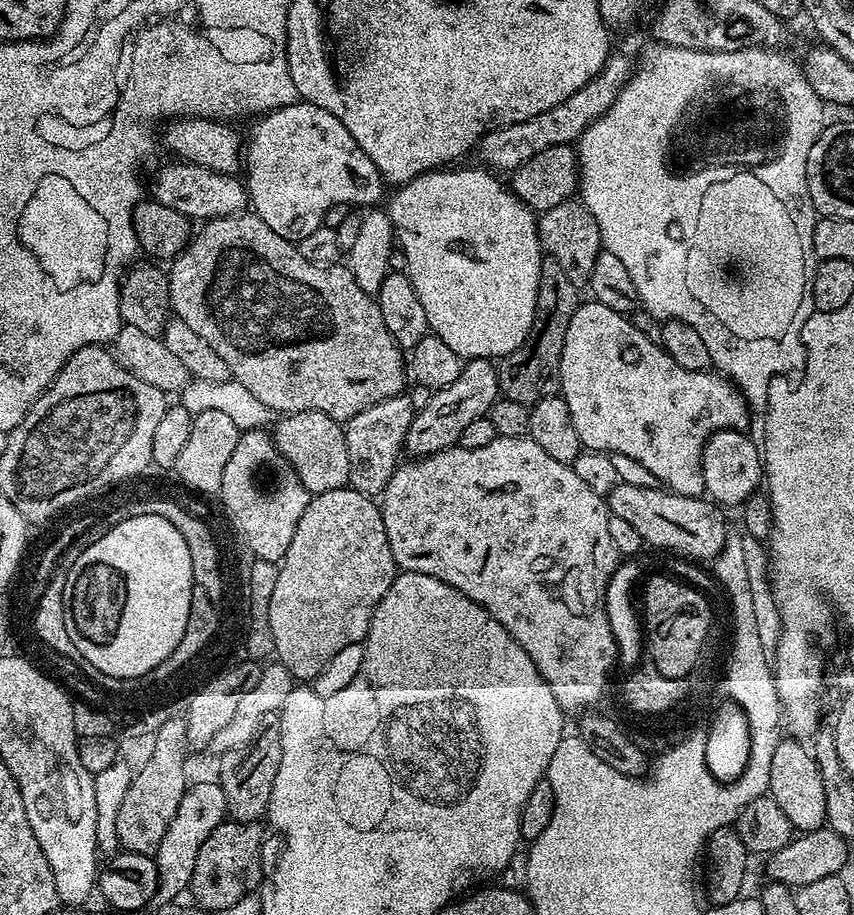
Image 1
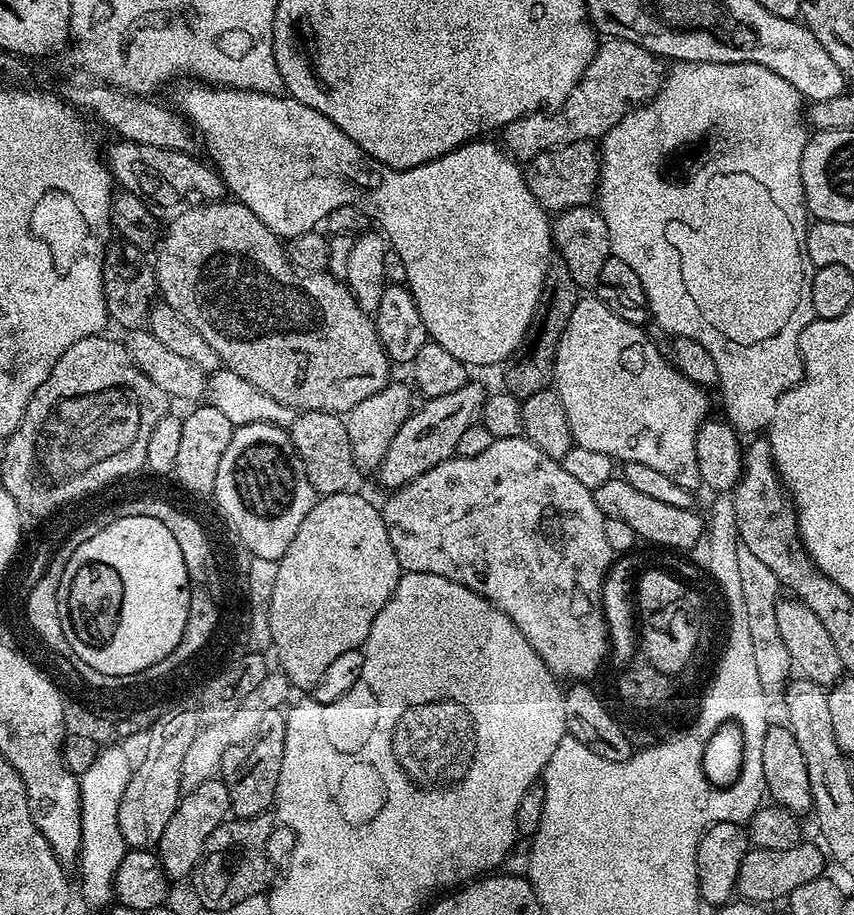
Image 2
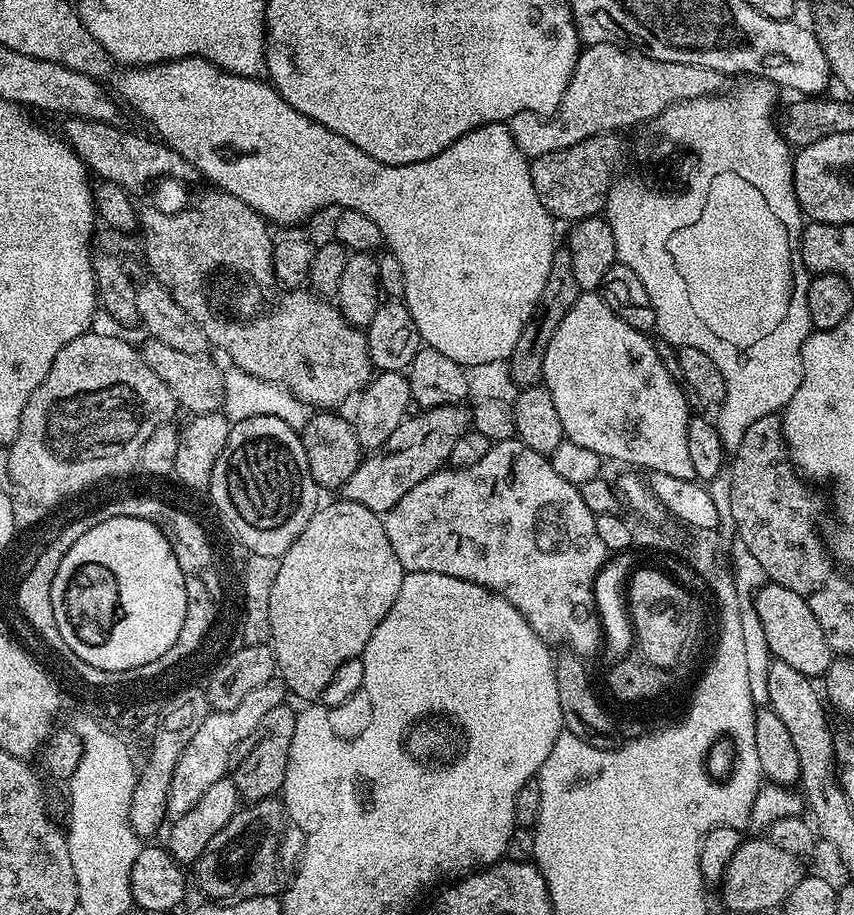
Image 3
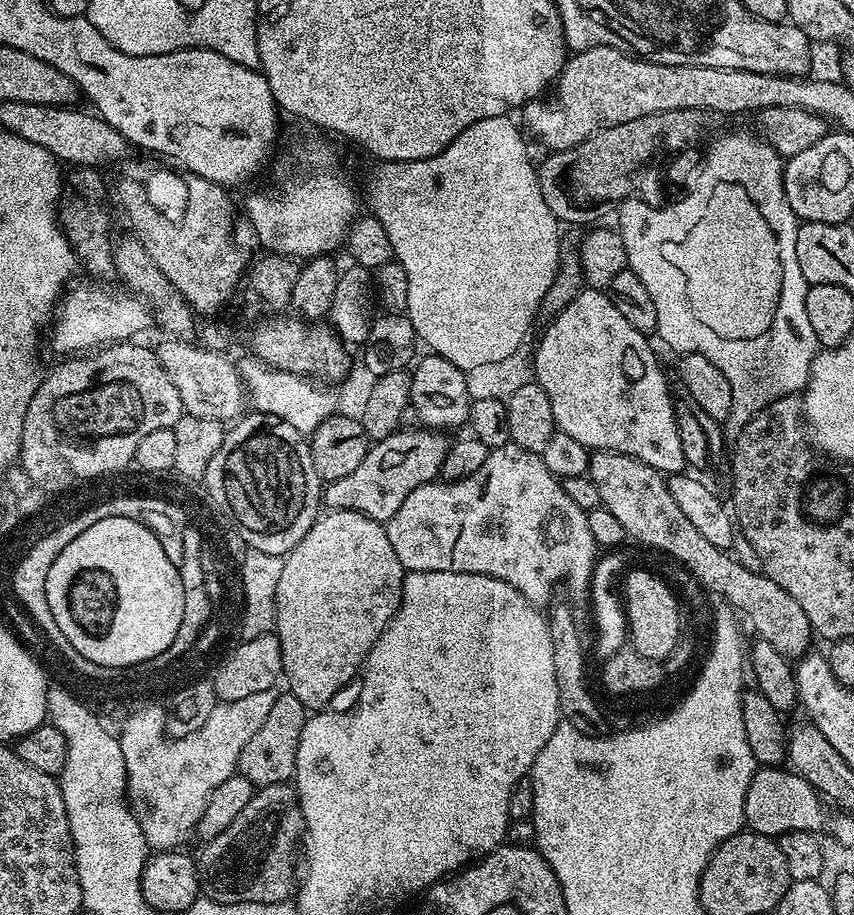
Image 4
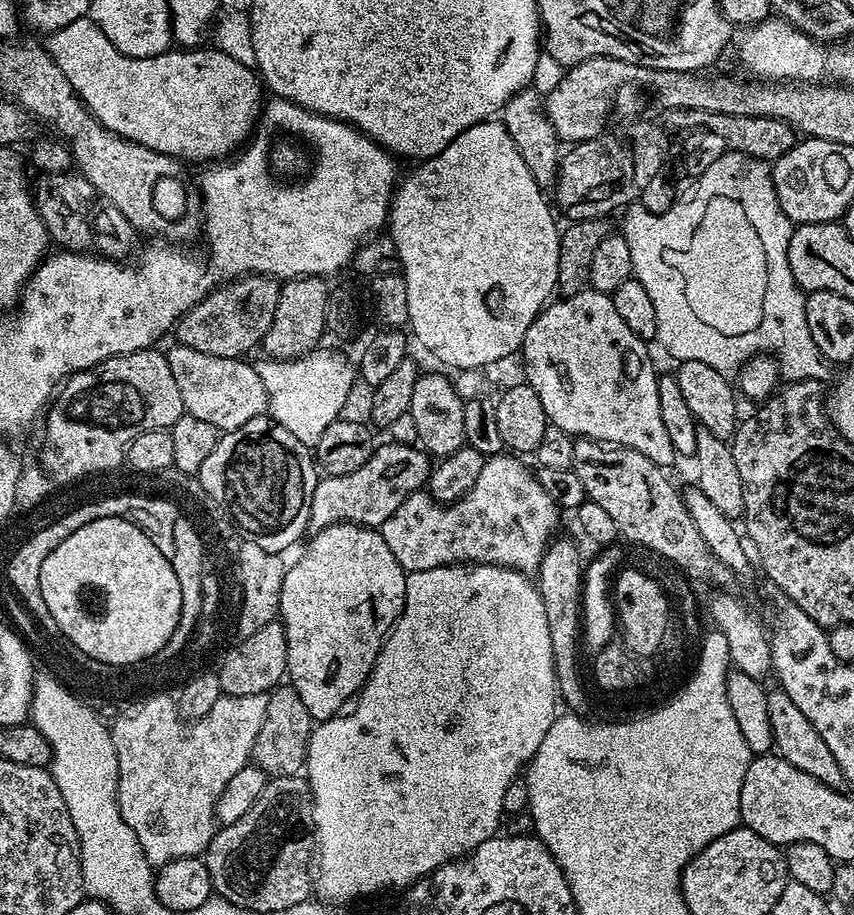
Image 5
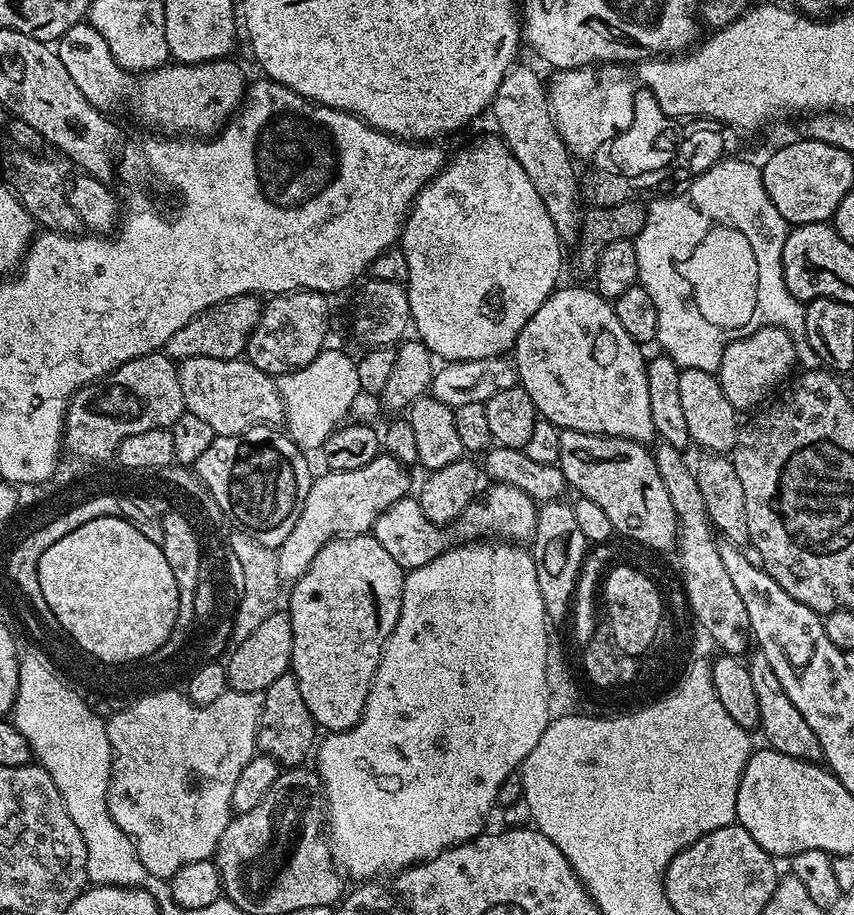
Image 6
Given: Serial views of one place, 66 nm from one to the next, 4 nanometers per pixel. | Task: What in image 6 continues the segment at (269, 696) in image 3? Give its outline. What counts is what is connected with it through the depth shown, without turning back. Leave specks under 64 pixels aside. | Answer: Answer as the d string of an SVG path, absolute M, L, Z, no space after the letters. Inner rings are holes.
M228 692L223 699L218 699L211 708L206 708L199 712L196 707L189 708L188 704L185 704L185 701L181 700L180 696L160 695L144 700L140 707L135 710L122 710L121 712L111 713L107 717L108 737L112 747L112 781L108 787L110 818L114 818L114 822L118 827L134 842L134 846L138 850L138 858L142 862L142 866L146 866L148 875L170 878L179 868L186 866L190 862L211 860L215 857L218 842L234 815L232 811L232 795L234 794L234 786L238 782L238 774L242 774L242 766L246 766L246 762L250 762L250 758L257 755L258 752L256 731L260 725L260 711L262 710L263 701L264 693L262 692Z

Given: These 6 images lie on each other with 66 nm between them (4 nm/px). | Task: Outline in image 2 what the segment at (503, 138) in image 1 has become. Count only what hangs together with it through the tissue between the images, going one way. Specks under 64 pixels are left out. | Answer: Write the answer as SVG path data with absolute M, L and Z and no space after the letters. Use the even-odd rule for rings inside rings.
M608 38L597 47L590 66L561 107L547 114L523 116L504 125L503 147L517 162L533 160L538 154L579 140L602 138L627 112L649 101L662 87L661 61L629 40Z

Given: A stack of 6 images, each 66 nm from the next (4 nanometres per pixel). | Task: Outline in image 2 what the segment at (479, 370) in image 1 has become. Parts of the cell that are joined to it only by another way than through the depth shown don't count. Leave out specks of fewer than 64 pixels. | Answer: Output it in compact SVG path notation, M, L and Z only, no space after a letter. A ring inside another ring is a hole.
M475 382L463 384L451 394L428 398L423 408L412 413L406 422L402 422L402 426L398 426L398 434L394 434L394 442L390 442L390 450L386 450L378 469L381 482L388 490L395 490L426 474L426 470L432 470L438 466L438 462L452 459L456 455L460 436L479 421L485 399L486 391Z

